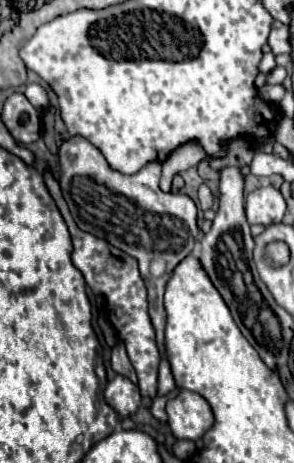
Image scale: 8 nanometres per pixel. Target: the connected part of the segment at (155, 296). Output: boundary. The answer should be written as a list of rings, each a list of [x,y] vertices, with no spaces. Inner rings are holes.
[[[73,137],[61,145],[59,169],[61,169],[61,191],[77,227],[85,233],[93,233],[95,237],[109,241],[113,247],[125,251],[127,255],[139,261],[141,277],[145,279],[149,291],[149,317],[157,331],[157,343],[163,357],[157,387],[157,397],[163,397],[169,391],[173,391],[173,375],[163,347],[163,333],[167,323],[163,295],[167,281],[173,275],[173,269],[195,249],[195,237],[199,233],[197,207],[193,199],[187,197],[185,193],[165,193],[159,189],[161,163],[149,163],[135,175],[121,175],[107,165],[105,157],[97,147],[93,147],[89,141],[81,137]],[[177,221],[195,221],[195,223],[189,223],[191,227],[183,227],[183,223]],[[157,257],[167,261],[167,275],[163,275],[161,279],[153,279],[149,275],[149,263]]]

